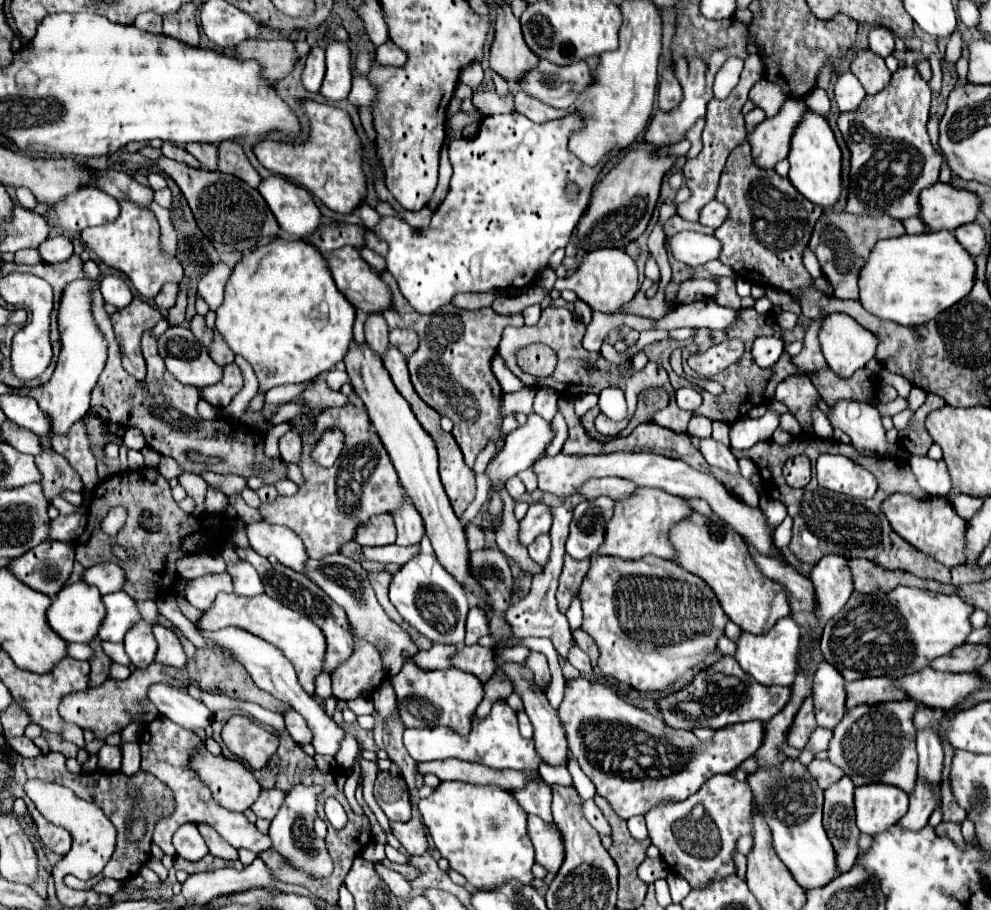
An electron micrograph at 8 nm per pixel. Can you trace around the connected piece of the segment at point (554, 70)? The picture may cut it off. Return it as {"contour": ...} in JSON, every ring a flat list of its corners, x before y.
{"contour":[[539,59,531,73,517,81,517,89,557,109,569,109,575,97,591,83,591,69,585,61,561,67]]}

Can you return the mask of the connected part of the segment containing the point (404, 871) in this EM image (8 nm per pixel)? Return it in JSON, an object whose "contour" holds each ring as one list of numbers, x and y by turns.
{"contour":[[383,861,387,867,391,867,393,871,397,871,397,873,401,873,407,881,411,881,411,879,415,879,417,875,419,875,419,871,413,867,413,865,409,865,409,863,405,863,405,865,399,865,399,863,391,863,391,861]]}

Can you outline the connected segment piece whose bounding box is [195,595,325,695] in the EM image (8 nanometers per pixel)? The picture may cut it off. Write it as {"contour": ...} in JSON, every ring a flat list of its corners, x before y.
{"contour":[[219,595,211,609,203,613,203,617,195,623,197,629,225,629,225,627,239,627,249,633,255,633,257,637,269,641,277,649,283,651,287,661,295,667,297,677,301,687,309,693,315,695,315,677,321,673,323,665,323,655,325,655,325,635,313,621,289,607,285,607,281,601,271,599,269,595,259,595,259,597,239,597,239,595]]}

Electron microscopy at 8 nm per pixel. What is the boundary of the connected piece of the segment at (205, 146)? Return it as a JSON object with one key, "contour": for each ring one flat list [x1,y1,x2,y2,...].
{"contour":[[189,143,185,147,207,171,217,171,217,159,219,159,219,149,217,145,211,143]]}

